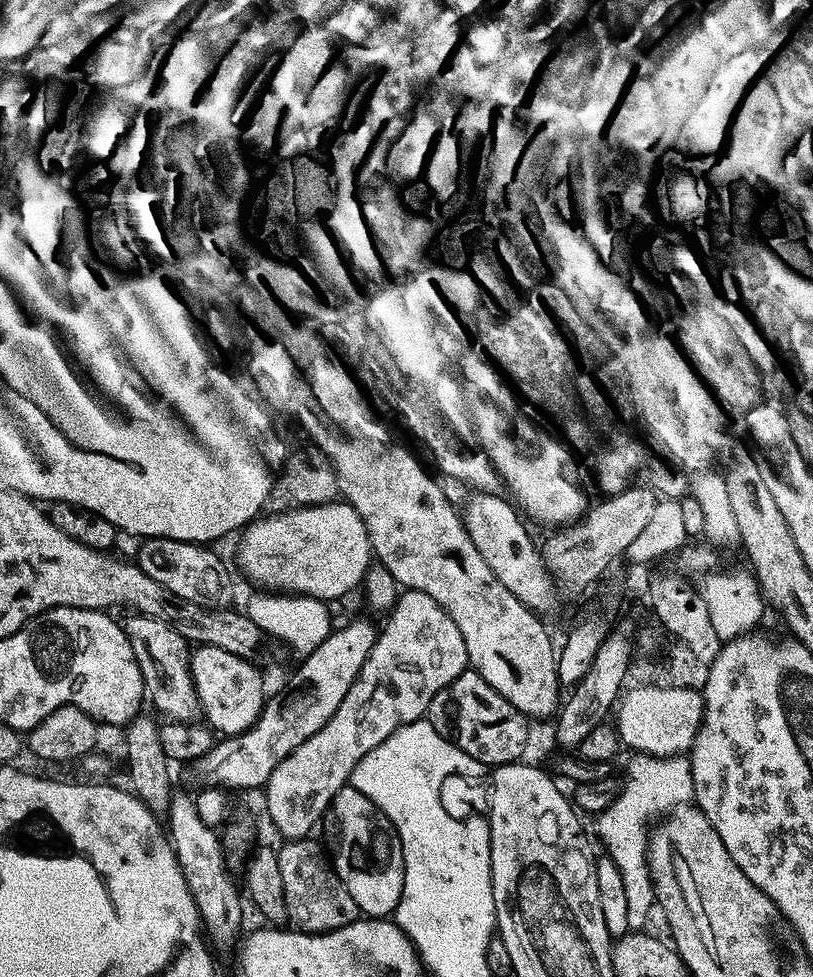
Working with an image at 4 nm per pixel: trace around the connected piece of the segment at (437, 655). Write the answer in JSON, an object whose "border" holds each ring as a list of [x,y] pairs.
{"border":[[[404,590],[396,597],[396,605],[392,611],[387,613],[388,620],[382,624],[382,631],[377,635],[374,646],[358,674],[358,678],[350,686],[346,698],[342,698],[342,706],[334,710],[334,718],[318,730],[298,750],[294,750],[280,763],[270,774],[268,783],[264,785],[263,791],[266,802],[269,804],[270,818],[274,826],[280,831],[285,841],[302,840],[309,835],[308,832],[316,823],[325,819],[328,807],[331,806],[333,798],[338,790],[345,787],[352,779],[352,771],[358,761],[374,746],[378,746],[394,730],[398,730],[403,724],[413,724],[415,720],[421,719],[427,713],[430,702],[438,690],[442,690],[454,678],[458,678],[469,667],[468,655],[462,642],[462,634],[458,634],[458,626],[430,598],[430,594]]]}

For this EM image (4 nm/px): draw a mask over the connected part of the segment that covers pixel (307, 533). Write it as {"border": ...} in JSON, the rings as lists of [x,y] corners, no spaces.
{"border":[[[346,502],[292,506],[289,509],[289,512],[280,512],[277,516],[265,515],[253,520],[239,537],[240,549],[236,552],[236,560],[241,570],[256,583],[255,587],[280,594],[313,596],[321,602],[333,602],[355,588],[357,591],[374,554],[361,516]]]}

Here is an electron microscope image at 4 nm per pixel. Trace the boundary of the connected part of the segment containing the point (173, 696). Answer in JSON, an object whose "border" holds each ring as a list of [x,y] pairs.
{"border":[[[137,620],[123,621],[122,629],[128,638],[128,644],[132,648],[132,654],[138,662],[138,670],[142,674],[146,685],[147,695],[152,696],[152,704],[160,712],[165,712],[165,717],[171,718],[176,722],[192,722],[197,719],[200,712],[200,699],[196,696],[196,687],[192,681],[192,672],[188,668],[190,644],[182,638],[176,630],[166,626],[164,622],[157,620]]]}

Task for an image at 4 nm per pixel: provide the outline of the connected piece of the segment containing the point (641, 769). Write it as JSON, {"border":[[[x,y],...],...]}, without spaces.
{"border":[[[636,754],[632,757],[633,760],[628,764],[628,777],[623,777],[620,793],[595,817],[596,832],[600,835],[605,850],[608,851],[605,852],[607,859],[612,860],[614,866],[618,866],[618,874],[622,874],[626,906],[654,906],[656,891],[652,885],[652,873],[648,871],[646,857],[650,825],[657,818],[677,808],[679,804],[687,804],[693,799],[692,761],[684,754],[677,756]]]}

